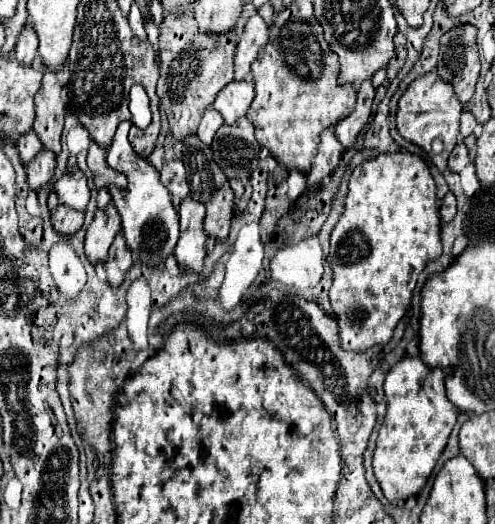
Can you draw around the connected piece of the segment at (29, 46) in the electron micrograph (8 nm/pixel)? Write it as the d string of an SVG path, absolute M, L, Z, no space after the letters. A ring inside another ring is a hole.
M26 25L16 45L16 61L24 67L30 67L34 63L34 57L38 55L36 49L38 49L38 37L34 35L34 31L30 31L30 25Z

